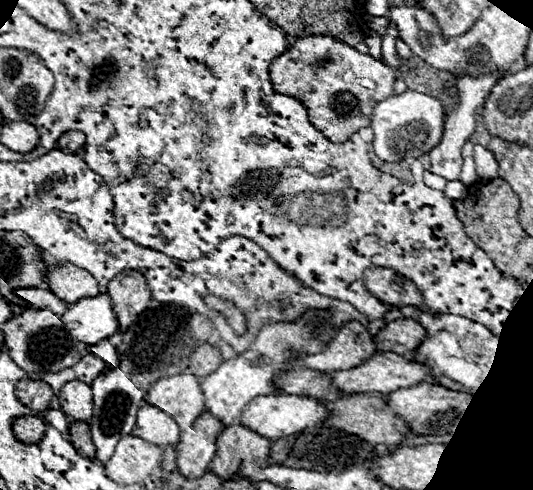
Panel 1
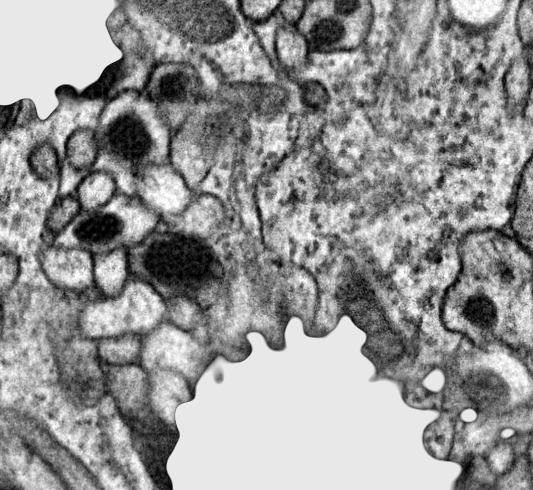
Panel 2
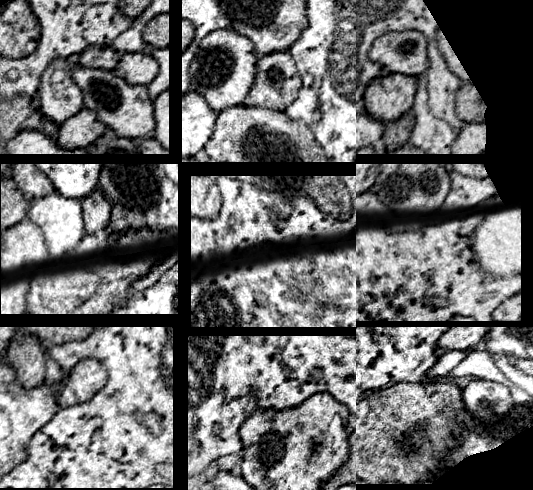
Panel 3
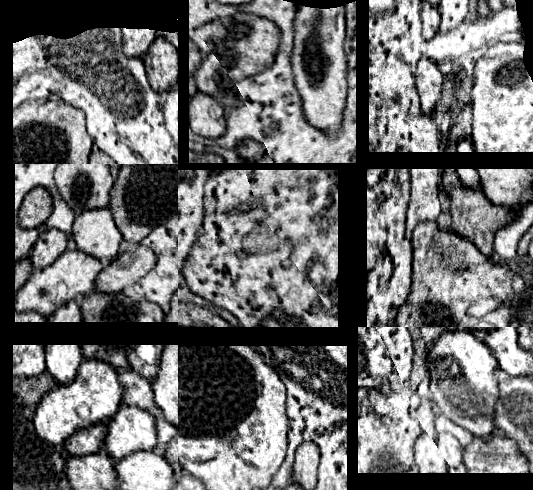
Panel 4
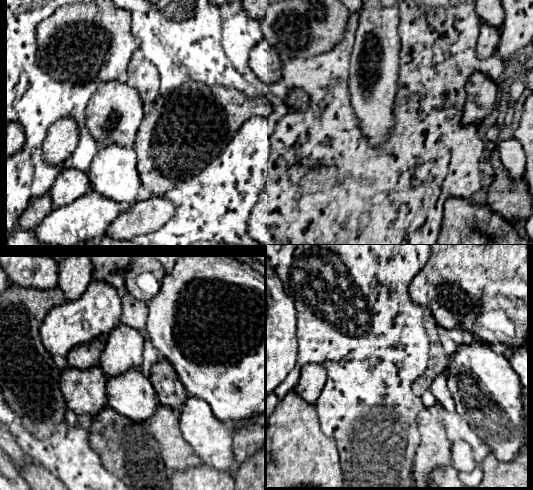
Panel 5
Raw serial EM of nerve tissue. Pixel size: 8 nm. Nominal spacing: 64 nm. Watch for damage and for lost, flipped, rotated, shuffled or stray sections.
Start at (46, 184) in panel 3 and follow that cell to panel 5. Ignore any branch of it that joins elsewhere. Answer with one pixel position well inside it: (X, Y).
(83, 357)

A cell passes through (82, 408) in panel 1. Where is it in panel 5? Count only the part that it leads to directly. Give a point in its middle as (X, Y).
(70, 184)

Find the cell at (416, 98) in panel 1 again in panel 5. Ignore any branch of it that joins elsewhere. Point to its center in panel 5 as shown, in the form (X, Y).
(487, 391)

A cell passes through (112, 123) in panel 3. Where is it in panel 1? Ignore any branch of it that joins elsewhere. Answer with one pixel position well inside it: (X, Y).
(118, 392)

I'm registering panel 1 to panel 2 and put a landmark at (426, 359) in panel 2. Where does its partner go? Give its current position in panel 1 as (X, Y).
(360, 175)

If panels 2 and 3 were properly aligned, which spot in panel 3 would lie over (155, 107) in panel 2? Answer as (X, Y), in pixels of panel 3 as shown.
(249, 74)

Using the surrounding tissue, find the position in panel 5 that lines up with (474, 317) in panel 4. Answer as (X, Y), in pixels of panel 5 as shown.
(485, 302)

